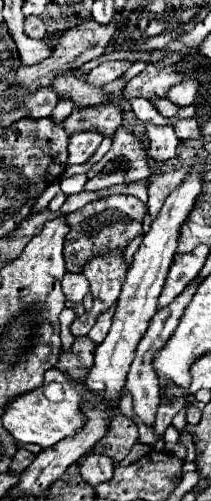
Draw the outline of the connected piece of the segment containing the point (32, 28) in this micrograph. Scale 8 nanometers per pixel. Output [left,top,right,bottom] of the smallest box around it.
[24,17,46,39]

